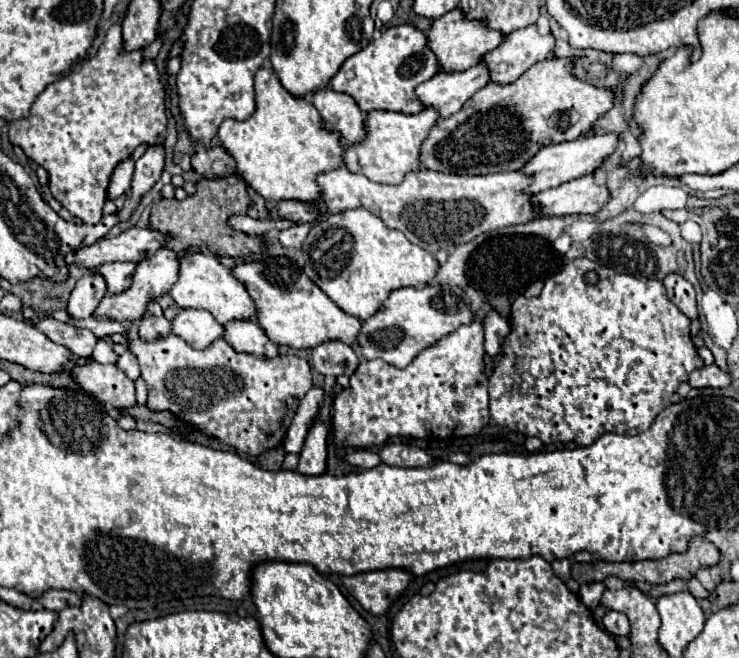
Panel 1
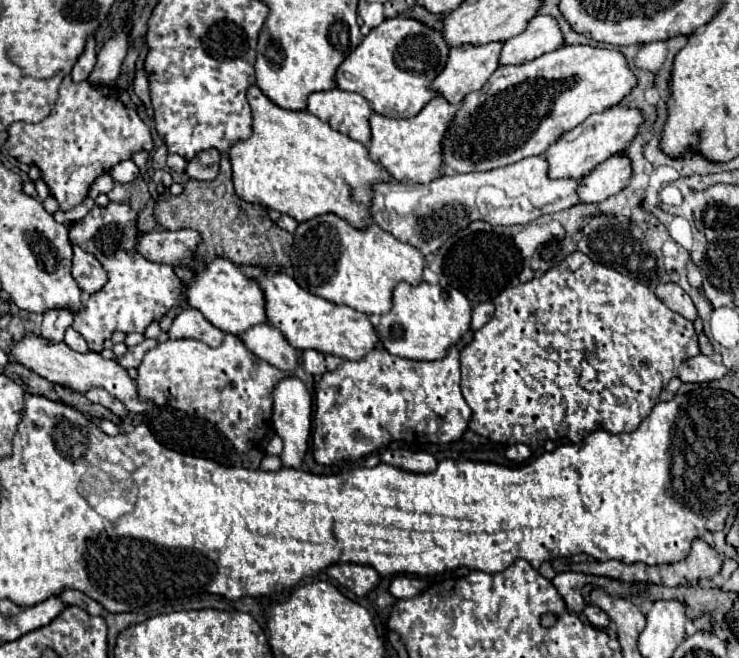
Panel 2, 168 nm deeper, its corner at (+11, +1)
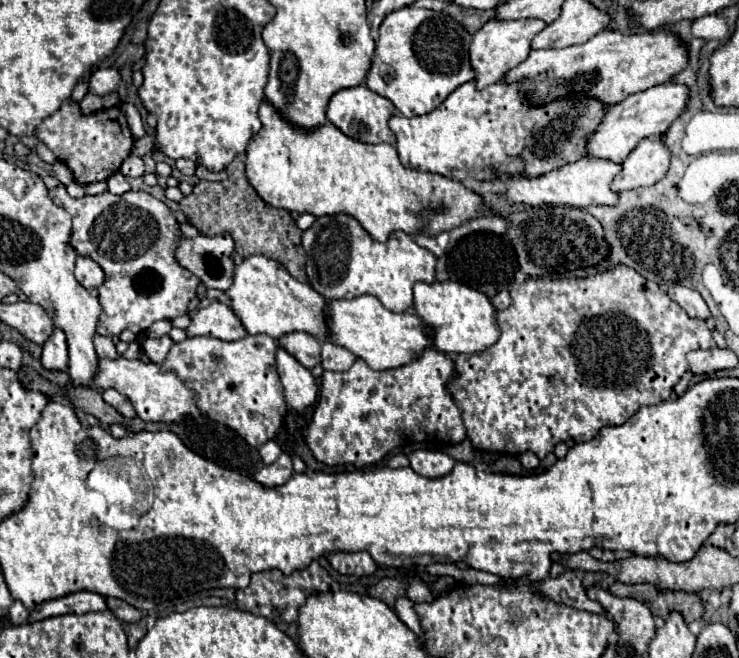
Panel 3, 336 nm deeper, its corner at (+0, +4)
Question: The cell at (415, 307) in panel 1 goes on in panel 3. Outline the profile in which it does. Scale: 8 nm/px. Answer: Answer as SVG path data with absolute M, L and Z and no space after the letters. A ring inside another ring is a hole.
M416 282L414 284L414 314L424 322L430 332L434 350L444 354L474 354L492 346L500 330L496 326L496 310L486 294L472 290L460 282Z

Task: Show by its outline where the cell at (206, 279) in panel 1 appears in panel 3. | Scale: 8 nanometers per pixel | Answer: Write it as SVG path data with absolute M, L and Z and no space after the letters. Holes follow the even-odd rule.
M248 256L242 264L234 266L232 286L226 290L230 298L230 308L236 312L248 334L268 334L280 338L288 332L308 332L312 336L326 336L324 322L324 298L314 292L308 284L298 282L278 262L264 256Z

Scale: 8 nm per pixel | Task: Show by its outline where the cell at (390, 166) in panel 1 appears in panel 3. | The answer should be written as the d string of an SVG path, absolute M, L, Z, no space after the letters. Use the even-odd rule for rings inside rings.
M466 82L462 86L458 86L436 110L432 110L430 114L424 114L424 116L414 116L414 118L406 118L406 116L400 116L400 114L394 114L390 118L390 130L396 134L396 144L394 148L398 150L398 156L400 156L400 162L406 166L406 168L414 168L414 170L426 170L426 172L436 172L440 176L446 176L450 180L458 178L458 180L466 180L466 178L474 178L474 180L488 180L494 176L494 172L498 174L520 174L522 170L528 174L528 176L540 176L544 172L550 172L550 170L556 170L568 162L576 162L580 158L586 156L586 140L588 136L596 130L596 126L600 124L604 116L604 108L598 100L592 100L592 98L584 98L584 96L570 96L562 102L552 102L550 106L544 106L544 108L532 108L528 104L528 100L524 100L524 96L518 92L518 84L492 84L484 90L476 90L474 88L474 82Z

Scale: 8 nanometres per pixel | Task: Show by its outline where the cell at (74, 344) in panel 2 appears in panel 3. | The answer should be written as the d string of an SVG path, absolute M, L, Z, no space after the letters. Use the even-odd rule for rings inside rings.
M96 334L96 336L94 336L94 346L96 346L96 354L98 354L100 358L118 358L116 348L114 348L114 342L112 342L108 336Z

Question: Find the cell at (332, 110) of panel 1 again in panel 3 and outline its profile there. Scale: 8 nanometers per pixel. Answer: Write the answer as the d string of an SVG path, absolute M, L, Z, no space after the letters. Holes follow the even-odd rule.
M364 84L354 86L354 88L344 88L340 92L336 92L330 102L328 102L328 110L326 110L326 118L340 128L346 136L356 138L360 142L368 142L368 144L376 144L376 142L388 142L394 144L394 132L388 128L388 118L394 114L394 106L388 98L368 90Z

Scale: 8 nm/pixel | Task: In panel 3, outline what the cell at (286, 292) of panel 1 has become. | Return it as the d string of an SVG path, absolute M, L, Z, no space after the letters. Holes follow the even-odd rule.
M358 296L352 300L332 300L326 304L326 324L330 340L336 346L348 348L362 358L372 370L388 370L408 364L416 354L430 346L430 338L416 314L396 314L384 308L374 296Z

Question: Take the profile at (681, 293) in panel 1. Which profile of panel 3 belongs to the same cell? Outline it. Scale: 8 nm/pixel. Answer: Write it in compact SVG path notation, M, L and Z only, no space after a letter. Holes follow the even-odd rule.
M674 284L674 286L668 288L668 296L670 296L674 302L678 302L678 304L680 304L690 316L694 316L694 318L706 320L706 318L710 316L710 310L708 310L704 298L702 298L700 292L694 290L694 288L686 288L686 286Z

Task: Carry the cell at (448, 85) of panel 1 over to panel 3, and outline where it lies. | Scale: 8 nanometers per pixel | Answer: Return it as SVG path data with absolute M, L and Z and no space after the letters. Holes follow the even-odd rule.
M508 20L508 22L486 22L474 36L470 44L470 64L476 74L476 88L486 88L490 84L500 82L500 78L520 62L524 62L530 54L530 40L544 28L542 20Z

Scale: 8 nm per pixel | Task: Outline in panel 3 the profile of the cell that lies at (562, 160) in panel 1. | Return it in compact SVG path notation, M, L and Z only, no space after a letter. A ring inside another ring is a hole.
M660 84L654 88L648 88L640 94L632 94L626 100L612 106L598 128L590 134L586 140L586 154L588 158L604 158L604 160L616 160L616 164L622 164L624 158L636 148L636 144L642 138L648 136L662 136L666 128L676 120L678 114L682 114L688 100L688 88L680 84Z

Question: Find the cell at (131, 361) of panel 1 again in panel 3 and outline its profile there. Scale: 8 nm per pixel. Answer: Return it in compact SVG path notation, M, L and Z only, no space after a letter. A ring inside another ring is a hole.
M162 336L162 338L146 338L144 342L142 342L142 350L144 350L144 354L152 360L152 362L156 362L156 364L160 364L164 358L166 358L166 354L168 354L168 350L172 348L172 340L170 340L170 336Z

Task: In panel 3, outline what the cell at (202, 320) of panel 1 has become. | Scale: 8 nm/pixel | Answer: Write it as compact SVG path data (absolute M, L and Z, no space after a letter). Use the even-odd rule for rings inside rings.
M210 302L192 314L192 322L186 328L188 336L214 336L218 340L242 340L248 332L234 312L222 302Z

